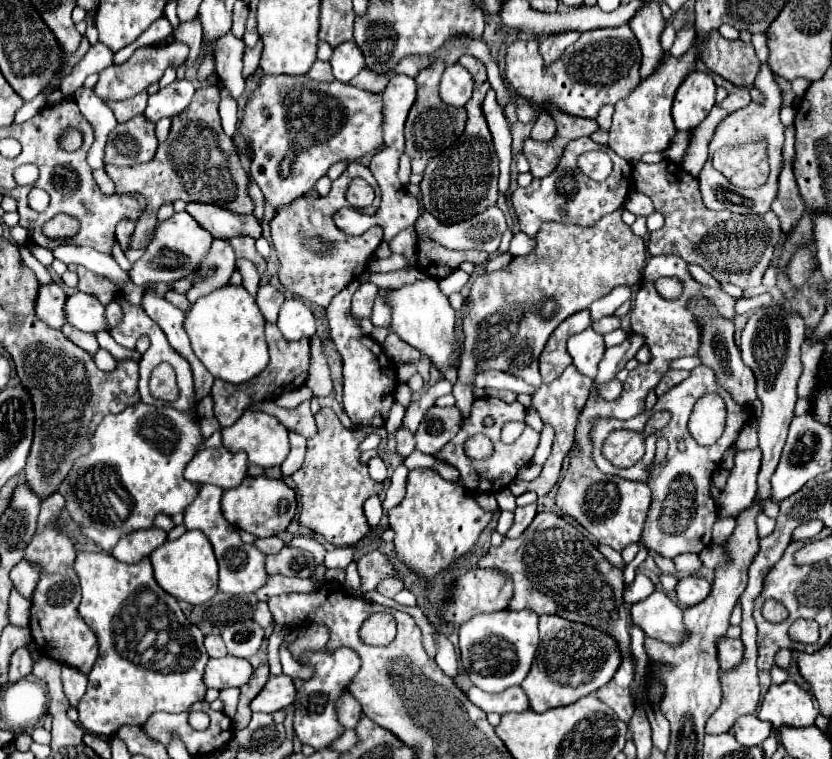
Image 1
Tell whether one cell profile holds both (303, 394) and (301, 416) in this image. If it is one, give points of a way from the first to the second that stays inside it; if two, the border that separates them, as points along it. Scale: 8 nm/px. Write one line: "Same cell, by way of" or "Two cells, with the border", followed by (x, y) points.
Two cells, with the border (274, 400), (274, 403), (276, 403), (278, 407), (288, 410), (296, 409), (296, 407), (299, 407), (302, 403), (309, 401)

